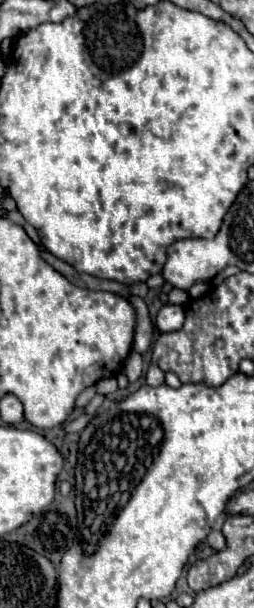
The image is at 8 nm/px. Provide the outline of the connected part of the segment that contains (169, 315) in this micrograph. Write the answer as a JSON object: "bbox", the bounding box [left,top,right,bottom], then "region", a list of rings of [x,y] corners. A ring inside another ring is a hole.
{"bbox":[156,306,184,332],"region":[[[162,306],[156,316],[156,328],[160,332],[174,332],[180,330],[184,324],[184,310],[182,306]]]}

